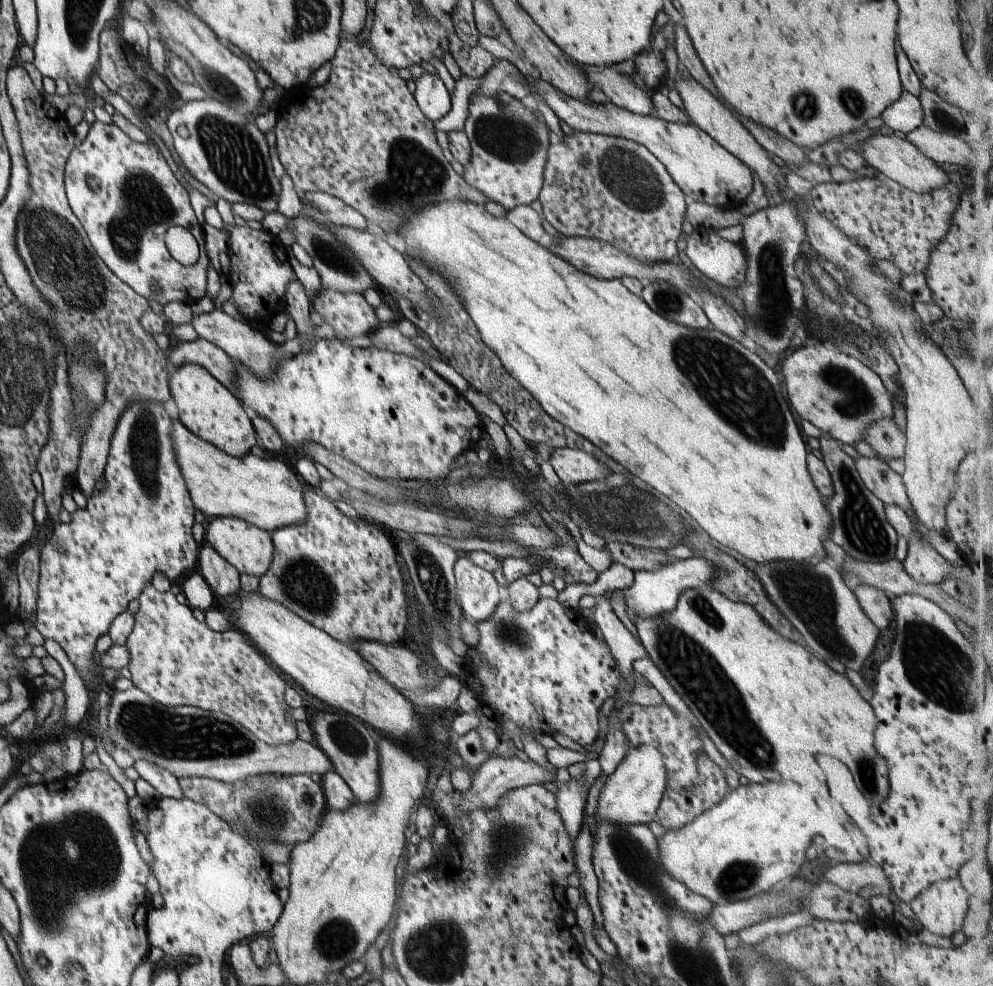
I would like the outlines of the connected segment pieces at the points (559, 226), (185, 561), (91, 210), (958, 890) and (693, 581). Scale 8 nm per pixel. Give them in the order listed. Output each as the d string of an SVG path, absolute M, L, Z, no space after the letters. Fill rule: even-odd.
M574 131L573 134L565 135L564 140L553 140L548 151L547 165L544 171L544 182L542 190L539 194L540 204L543 206L543 218L552 225L564 237L591 237L599 241L613 244L618 249L622 249L633 257L643 261L652 261L661 263L664 261L672 261L677 258L678 246L682 246L682 222L685 220L685 212L687 211L688 198L678 188L674 179L670 177L670 186L668 184L668 171L665 166L652 154L644 154L640 160L654 160L654 176L658 178L656 182L660 182L660 186L664 186L663 202L658 204L654 210L634 210L628 208L622 200L618 200L606 186L602 180L602 172L600 172L600 162L604 158L606 152L610 152L612 148L618 146L636 146L638 152L638 143L626 144L630 139L624 137L615 137L614 135L601 135L600 133L585 133Z
M142 400L127 407L123 416L119 418L117 428L111 438L111 450L103 474L107 478L107 489L100 494L87 497L86 506L83 509L77 509L71 514L72 520L70 523L61 523L58 521L55 524L54 537L46 541L41 550L40 578L37 584L37 611L34 625L44 639L52 638L52 640L56 640L56 642L60 644L68 658L72 661L72 664L76 667L79 675L83 678L83 681L86 682L86 684L96 684L96 688L104 682L104 678L101 678L99 681L96 679L96 664L94 664L94 646L96 646L98 636L102 636L102 634L109 632L112 624L116 621L116 618L128 608L128 602L134 600L134 598L139 598L144 585L151 580L152 575L156 571L163 572L172 582L174 582L176 578L184 572L190 571L192 568L196 569L199 542L195 541L194 537L192 537L192 525L195 523L195 508L191 501L187 486L185 485L182 473L180 472L180 467L175 461L175 454L173 453L174 449L170 436L171 420L168 413L164 410L163 404L164 403Z
M95 121L89 126L88 134L75 149L72 149L67 158L67 193L70 199L71 209L79 221L83 223L84 230L87 230L88 238L97 254L112 271L132 290L144 297L149 303L152 301L166 306L169 302L184 302L192 305L206 296L206 274L210 264L207 250L205 249L205 236L198 218L190 205L188 190L176 179L170 169L166 158L162 155L156 144L146 139L131 139L114 123L104 124ZM88 176L95 176L100 180L100 188L92 192L86 184ZM171 226L187 228L192 236L196 237L199 244L199 260L193 265L184 266L172 258L165 243L165 234ZM160 284L162 294L154 294L152 286Z
M959 876L954 878L933 882L927 889L924 889L910 903L911 908L919 920L922 928L932 932L936 936L951 938L955 942L961 938L965 916L969 911L969 896L963 887Z
M693 557L686 560L675 560L666 567L655 571L638 571L634 573L634 583L623 591L627 612L634 617L648 618L675 610L680 593L686 589L697 589L710 585L715 578L712 561Z

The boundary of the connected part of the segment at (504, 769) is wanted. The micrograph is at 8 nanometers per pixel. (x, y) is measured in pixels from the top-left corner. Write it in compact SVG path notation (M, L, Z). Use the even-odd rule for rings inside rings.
M492 756L485 763L478 766L477 772L472 778L471 787L463 793L463 802L459 809L463 813L474 809L491 809L509 790L527 787L528 785L542 785L544 782L553 782L556 769L548 770L544 765L539 765L531 758L524 761L519 757Z

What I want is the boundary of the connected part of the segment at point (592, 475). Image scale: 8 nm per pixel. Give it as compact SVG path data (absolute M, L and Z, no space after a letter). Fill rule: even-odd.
M576 448L554 449L548 460L563 484L577 485L600 481L611 473L606 463Z

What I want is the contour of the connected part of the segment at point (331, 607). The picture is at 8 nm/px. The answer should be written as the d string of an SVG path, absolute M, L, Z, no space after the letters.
M304 484L303 495L305 508L307 509L305 519L293 525L275 528L270 532L275 553L268 570L260 577L258 592L262 593L266 598L283 604L288 610L296 613L306 622L317 626L320 630L327 632L332 638L346 643L349 646L357 643L360 639L378 641L385 645L391 645L393 642L400 642L406 628L408 603L406 602L405 582L402 579L400 569L396 563L397 552L391 537L386 536L378 525L368 522L362 524L360 518L352 520L351 518L345 517L344 514L336 508L333 501L322 493L318 487L310 487L308 484Z

